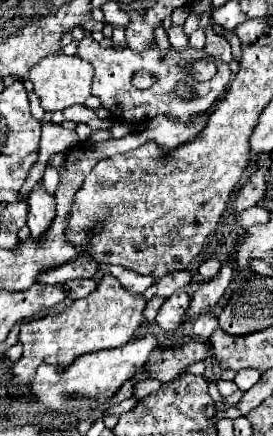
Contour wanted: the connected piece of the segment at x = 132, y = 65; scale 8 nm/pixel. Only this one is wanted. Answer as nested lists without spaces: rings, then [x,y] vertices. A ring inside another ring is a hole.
[[[84,37],[78,45],[78,57],[82,57],[84,61],[92,63],[94,67],[94,83],[92,83],[92,95],[100,97],[102,105],[110,111],[110,115],[114,119],[122,119],[126,123],[140,123],[140,121],[148,121],[156,115],[168,115],[170,119],[174,121],[194,121],[196,117],[200,117],[202,113],[206,113],[212,103],[226,91],[230,79],[232,79],[232,73],[228,69],[228,63],[220,61],[220,59],[214,59],[214,57],[208,57],[204,55],[202,51],[194,51],[194,49],[186,49],[184,53],[174,53],[174,63],[166,63],[162,59],[162,53],[158,51],[158,47],[150,47],[150,51],[146,51],[146,55],[138,55],[136,51],[130,51],[128,49],[102,49],[92,37]],[[208,57],[212,63],[216,63],[218,71],[216,75],[210,79],[210,81],[196,81],[192,75],[190,75],[190,65],[198,59],[204,59]],[[138,71],[152,71],[152,75],[156,77],[156,83],[150,87],[150,89],[136,89],[132,85],[132,77],[134,73]],[[178,81],[184,81],[188,83],[194,91],[196,91],[196,97],[192,101],[182,101],[180,97],[176,97],[174,93],[174,87]]]

